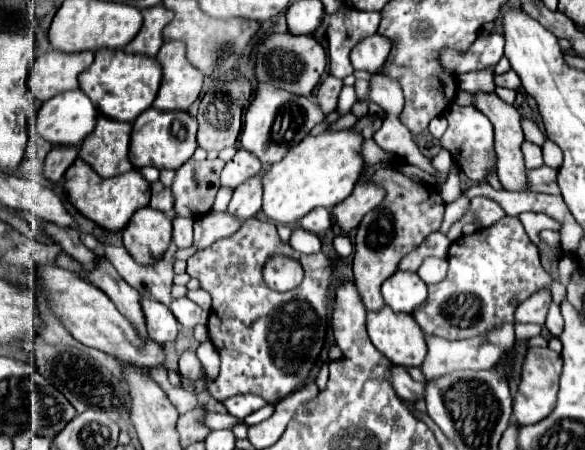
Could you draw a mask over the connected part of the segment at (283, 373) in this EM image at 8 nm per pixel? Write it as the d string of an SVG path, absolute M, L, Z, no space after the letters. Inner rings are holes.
M249 218L233 236L195 252L187 260L187 274L197 278L213 298L207 328L221 356L221 372L217 380L207 382L207 390L215 400L223 402L235 394L255 394L275 404L305 384L325 346L331 266L323 252L301 254L281 242L273 222ZM277 252L299 260L305 270L303 282L289 292L267 288L261 276L265 260Z

